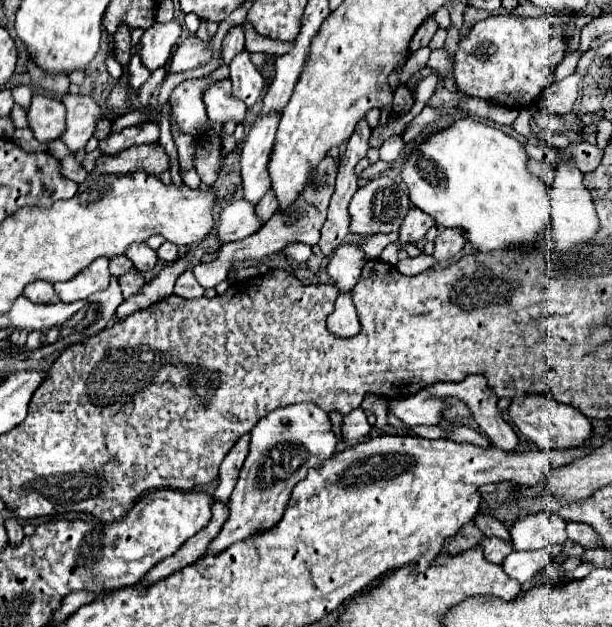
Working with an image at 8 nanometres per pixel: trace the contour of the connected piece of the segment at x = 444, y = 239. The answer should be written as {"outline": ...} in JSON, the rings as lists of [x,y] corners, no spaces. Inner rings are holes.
{"outline":[[[445,228],[437,236],[437,240],[435,240],[435,252],[433,252],[433,256],[437,258],[437,262],[441,266],[451,264],[461,254],[461,250],[465,248],[465,244],[467,244],[467,236],[465,236],[463,230],[459,230],[459,228]]]}

